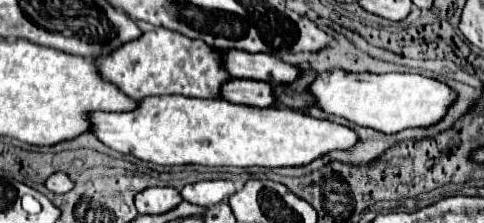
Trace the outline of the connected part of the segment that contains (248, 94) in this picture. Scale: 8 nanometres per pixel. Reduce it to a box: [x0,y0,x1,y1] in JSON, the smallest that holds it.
[220,78,274,108]

